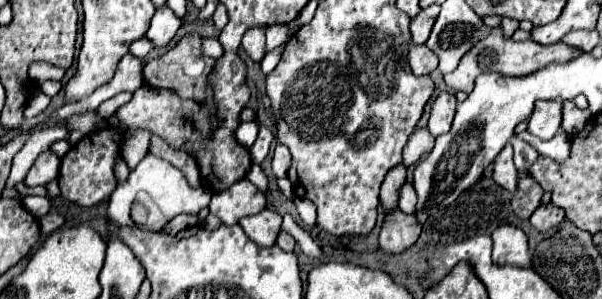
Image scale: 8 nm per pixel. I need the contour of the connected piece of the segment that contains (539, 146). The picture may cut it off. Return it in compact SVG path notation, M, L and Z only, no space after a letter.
M527 131L521 132L516 136L521 137L523 141L527 141L537 153L547 155L547 157L551 157L551 159L555 159L555 161L565 161L567 155L569 155L567 133L563 133L563 131L559 131L559 133L557 133L553 139L549 139L549 141L543 141L543 139L539 139L539 137L533 137L533 135L529 135Z

